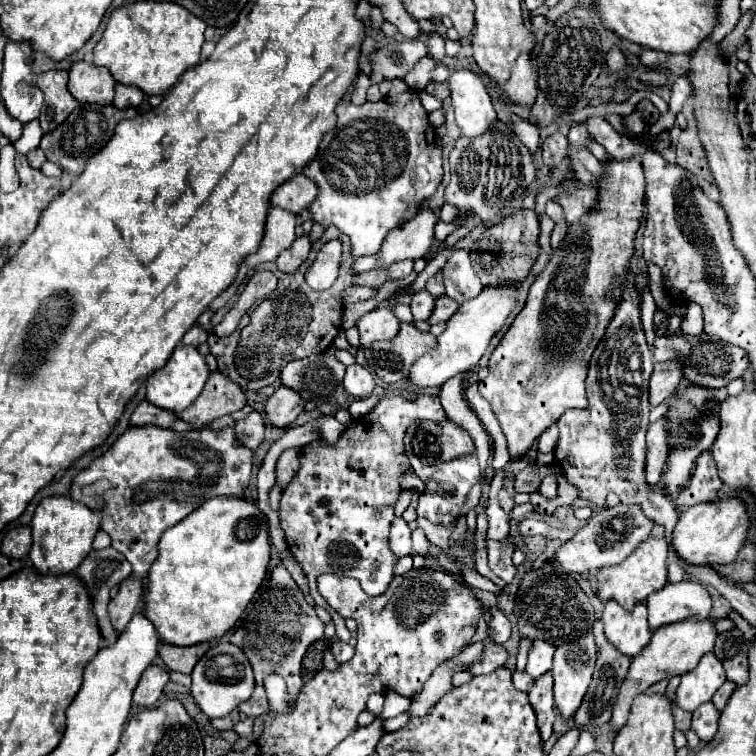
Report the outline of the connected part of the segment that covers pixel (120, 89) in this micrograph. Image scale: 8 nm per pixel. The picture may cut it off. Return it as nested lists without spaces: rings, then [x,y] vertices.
[[[117,84],[115,86],[115,100],[113,100],[113,106],[115,108],[129,108],[129,106],[139,106],[143,102],[145,94],[135,88],[135,86],[125,86],[125,84]]]

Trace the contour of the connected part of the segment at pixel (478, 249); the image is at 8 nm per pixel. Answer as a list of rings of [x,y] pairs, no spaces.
[[[515,210],[511,216],[489,228],[479,240],[473,242],[471,246],[471,262],[475,272],[479,274],[483,286],[497,286],[499,282],[515,282],[523,280],[533,262],[537,260],[535,246],[537,246],[537,236],[539,236],[539,218],[533,210]]]

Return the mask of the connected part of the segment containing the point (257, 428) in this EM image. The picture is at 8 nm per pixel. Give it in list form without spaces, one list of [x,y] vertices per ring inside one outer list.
[[[251,412],[245,420],[239,420],[235,426],[235,436],[241,444],[249,446],[251,450],[257,450],[257,446],[263,442],[265,436],[265,422],[259,412]]]

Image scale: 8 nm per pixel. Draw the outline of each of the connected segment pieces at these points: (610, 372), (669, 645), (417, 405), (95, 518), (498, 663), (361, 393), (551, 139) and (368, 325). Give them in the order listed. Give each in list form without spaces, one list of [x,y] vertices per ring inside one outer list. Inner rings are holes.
[[[627,270],[615,278],[621,290],[615,316],[607,332],[595,348],[587,376],[589,406],[583,410],[567,410],[557,426],[561,430],[555,448],[555,460],[571,484],[579,488],[579,496],[603,506],[609,492],[615,492],[621,504],[639,504],[643,512],[661,524],[671,544],[673,528],[679,520],[679,510],[661,492],[649,490],[645,480],[645,432],[649,426],[649,378],[653,372],[653,352],[645,340],[641,324],[641,298],[635,274]]]
[[[711,616],[703,618],[703,620],[687,618],[687,620],[681,620],[681,622],[657,628],[653,632],[651,644],[647,648],[643,648],[643,652],[639,652],[639,656],[633,656],[631,666],[629,666],[629,674],[627,674],[621,690],[619,690],[619,696],[617,696],[617,702],[615,702],[615,708],[613,708],[613,716],[611,716],[611,726],[615,730],[619,730],[627,722],[633,698],[637,694],[645,692],[651,684],[655,684],[663,678],[669,678],[669,676],[675,676],[675,674],[681,676],[681,674],[693,670],[699,664],[699,660],[703,658],[703,654],[713,650],[717,634],[719,634],[715,624],[717,624],[717,618],[711,618]]]
[[[415,392],[413,398],[405,398],[387,394],[367,416],[353,420],[335,446],[307,444],[299,472],[283,490],[279,520],[289,550],[309,580],[315,604],[333,616],[337,638],[343,642],[351,640],[345,618],[321,598],[315,580],[323,572],[337,572],[357,578],[369,596],[387,590],[399,560],[389,548],[389,526],[395,518],[395,504],[403,494],[399,480],[411,468],[403,438],[413,422],[447,422],[439,396]]]
[[[69,496],[43,498],[33,514],[33,548],[31,562],[43,574],[67,574],[75,572],[81,560],[91,552],[93,538],[99,530],[99,512],[89,510],[85,504],[71,500]]]
[[[497,644],[485,646],[483,658],[481,658],[477,664],[473,664],[473,666],[469,668],[469,672],[473,672],[475,676],[477,676],[477,674],[489,674],[489,672],[505,666],[507,658],[509,658],[509,652],[507,652],[503,646],[497,646]]]
[[[353,364],[353,366],[347,366],[343,386],[353,398],[367,398],[367,396],[371,396],[373,388],[375,388],[375,378],[367,366]]]
[[[551,134],[543,140],[541,144],[541,156],[543,156],[543,164],[549,168],[561,166],[563,160],[567,158],[567,136],[563,134]]]
[[[375,308],[367,312],[359,322],[359,336],[361,346],[367,348],[375,340],[393,340],[395,334],[399,334],[401,322],[395,318],[395,314],[389,308]]]

